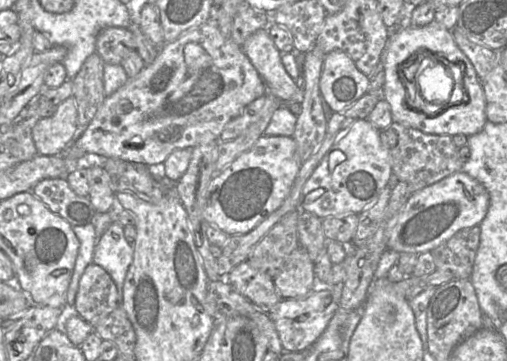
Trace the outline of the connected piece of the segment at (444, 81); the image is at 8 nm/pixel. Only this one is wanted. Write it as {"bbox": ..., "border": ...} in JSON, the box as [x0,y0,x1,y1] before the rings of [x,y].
{"bbox":[418,57,454,107],"border":[[[426,57],[428,65],[418,76],[420,95],[429,107],[439,107],[450,100],[454,87],[453,74],[449,67],[434,57]]]}

